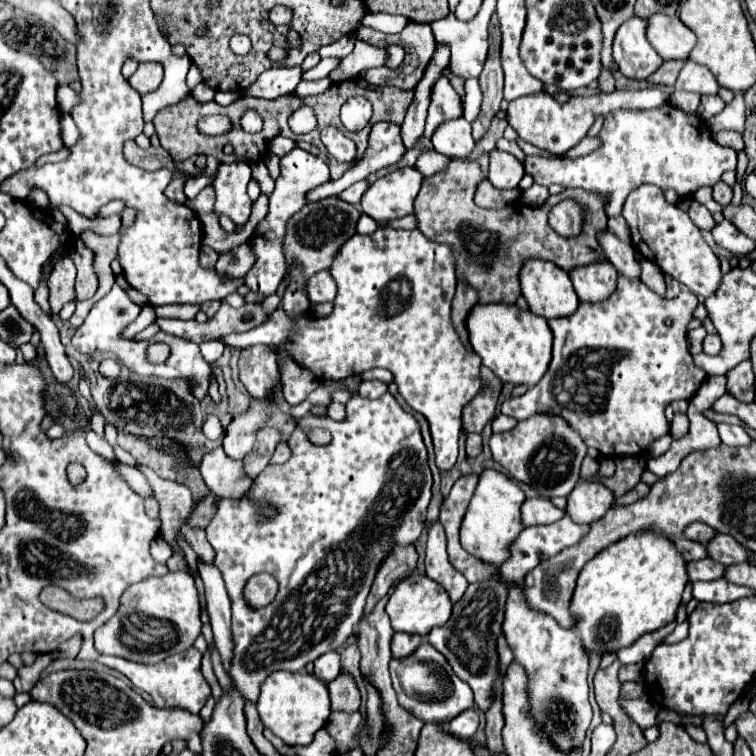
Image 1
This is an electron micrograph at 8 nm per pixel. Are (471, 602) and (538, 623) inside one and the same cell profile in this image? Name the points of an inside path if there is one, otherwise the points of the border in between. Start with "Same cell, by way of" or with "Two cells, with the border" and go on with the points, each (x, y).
Two cells, with the border (502, 635), (502, 625), (504, 622), (505, 606), (509, 592)

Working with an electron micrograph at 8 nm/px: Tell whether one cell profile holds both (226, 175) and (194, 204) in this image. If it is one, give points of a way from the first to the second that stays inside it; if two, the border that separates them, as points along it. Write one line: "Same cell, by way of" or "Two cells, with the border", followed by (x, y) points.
Two cells, with the border (212, 184), (213, 190), (215, 190), (216, 194), (216, 203), (213, 213)

